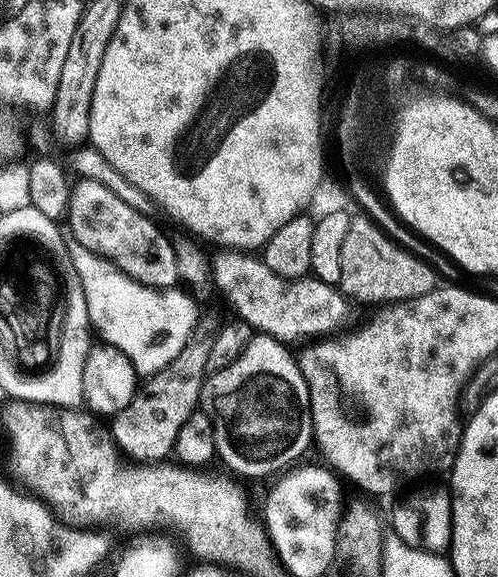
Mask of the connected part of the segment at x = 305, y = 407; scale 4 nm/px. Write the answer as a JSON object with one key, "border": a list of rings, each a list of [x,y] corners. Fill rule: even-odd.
{"border":[[[253,333],[244,350],[228,367],[207,375],[202,395],[202,409],[212,422],[216,458],[224,461],[233,475],[245,474],[248,478],[264,478],[272,473],[275,475],[291,467],[300,450],[313,445],[312,413],[306,380],[297,359],[291,356],[284,346],[287,345],[281,339],[270,334]]]}

